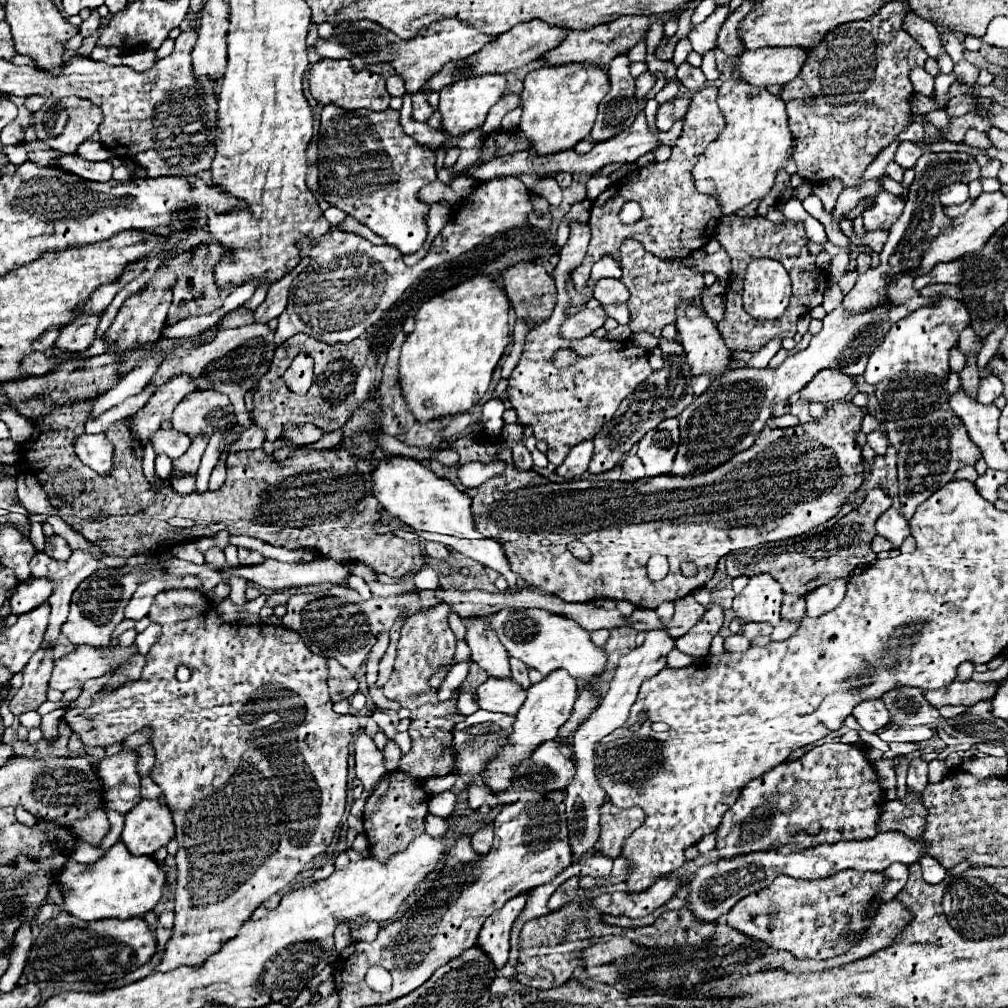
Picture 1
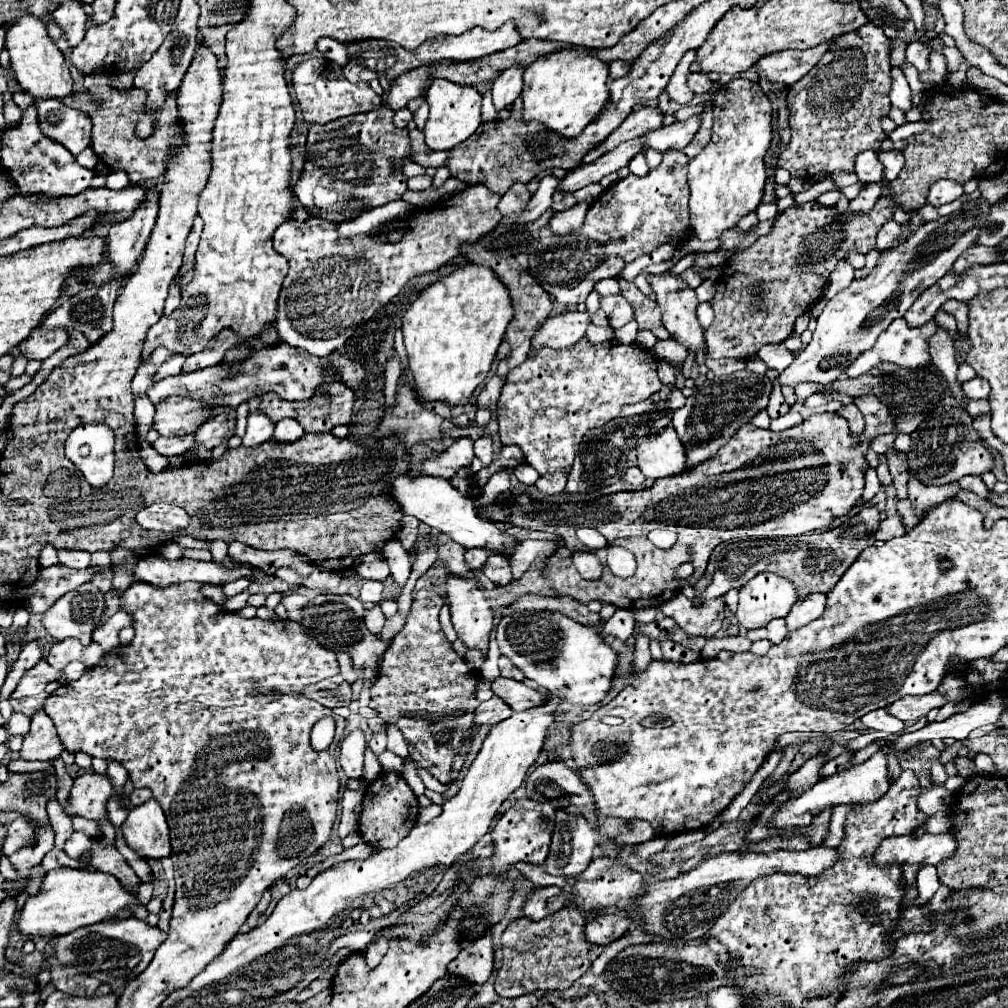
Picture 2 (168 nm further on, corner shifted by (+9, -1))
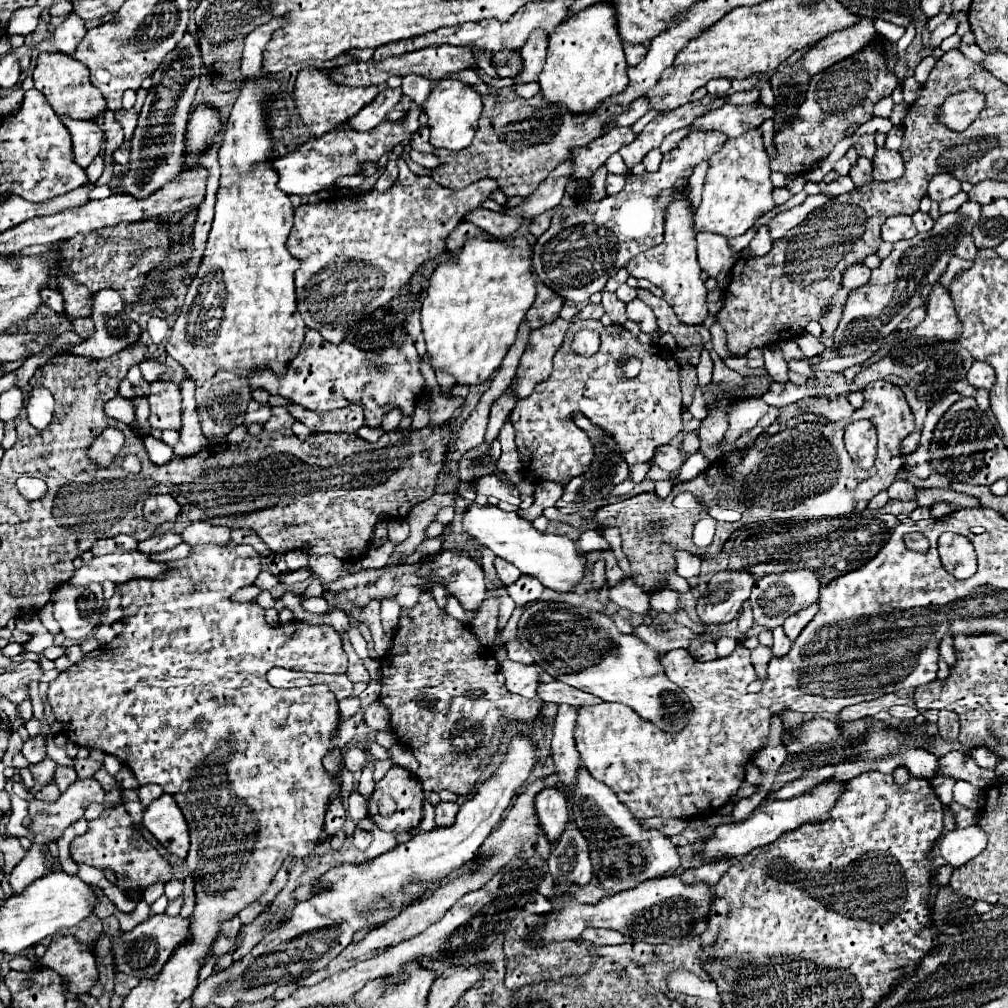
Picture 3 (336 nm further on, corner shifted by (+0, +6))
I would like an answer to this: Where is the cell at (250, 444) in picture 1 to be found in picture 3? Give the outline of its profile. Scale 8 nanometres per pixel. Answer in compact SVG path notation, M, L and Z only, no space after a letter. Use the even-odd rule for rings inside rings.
M271 406L271 418L263 424L265 432L275 432L275 430L283 430L283 428L291 428L295 422L295 418L291 418L291 414L285 408L277 408Z

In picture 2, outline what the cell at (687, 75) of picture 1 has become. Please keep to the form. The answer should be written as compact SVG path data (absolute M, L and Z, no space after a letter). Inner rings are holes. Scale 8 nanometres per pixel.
M690 73L688 75L688 87L696 95L704 95L704 93L710 93L712 91L712 81L706 75L702 75L702 73Z

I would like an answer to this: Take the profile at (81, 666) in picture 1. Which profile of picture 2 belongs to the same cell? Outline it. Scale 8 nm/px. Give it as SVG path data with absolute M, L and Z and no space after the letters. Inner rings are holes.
M44 659L38 661L30 671L26 671L26 675L18 681L12 699L20 699L26 695L38 695L46 689L46 685L50 681L58 681L58 671L52 669Z

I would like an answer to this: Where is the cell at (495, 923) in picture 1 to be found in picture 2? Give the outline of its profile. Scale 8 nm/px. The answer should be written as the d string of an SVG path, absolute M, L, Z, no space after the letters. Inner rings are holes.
M492 935L480 937L470 947L462 949L458 957L448 965L448 973L454 973L458 977L468 977L470 983L482 985L488 981L494 965L492 955Z

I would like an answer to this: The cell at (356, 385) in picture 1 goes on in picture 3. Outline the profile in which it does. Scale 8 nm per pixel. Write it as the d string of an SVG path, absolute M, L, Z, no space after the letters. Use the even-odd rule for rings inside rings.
M289 402L287 410L295 420L301 420L307 428L311 428L311 432L357 432L365 424L363 406L359 402L321 414L309 414L307 408L295 402Z

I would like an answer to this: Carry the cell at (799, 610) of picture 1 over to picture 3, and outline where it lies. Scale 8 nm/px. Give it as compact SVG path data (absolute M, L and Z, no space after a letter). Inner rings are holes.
M779 626L779 628L775 628L773 630L773 636L775 636L775 644L773 644L773 654L775 656L785 656L787 652L789 652L789 646L791 646L791 640L787 638L787 634L785 634L785 630Z

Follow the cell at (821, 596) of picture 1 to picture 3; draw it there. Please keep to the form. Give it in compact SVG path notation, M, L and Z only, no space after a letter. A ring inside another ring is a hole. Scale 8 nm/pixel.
M819 602L807 606L807 608L803 608L803 610L799 610L797 614L791 614L791 616L785 620L783 628L785 628L785 632L789 634L791 640L795 640L795 636L799 636L799 632L813 620L813 616L817 614L817 610L819 610Z

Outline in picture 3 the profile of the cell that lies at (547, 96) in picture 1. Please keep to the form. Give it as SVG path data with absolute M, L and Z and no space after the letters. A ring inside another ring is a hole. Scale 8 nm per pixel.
M607 2L589 6L575 14L549 36L547 62L539 74L541 96L545 102L559 104L571 114L593 114L603 100L627 88L627 62L623 42L615 34L615 10Z

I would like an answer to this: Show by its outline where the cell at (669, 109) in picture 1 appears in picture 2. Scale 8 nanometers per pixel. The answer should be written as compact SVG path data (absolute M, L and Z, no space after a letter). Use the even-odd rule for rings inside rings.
M646 107L646 109L640 109L640 111L632 111L618 129L614 129L608 139L598 145L596 149L592 149L584 159L582 163L594 163L598 157L602 157L604 153L608 153L610 149L618 147L620 143L624 141L630 141L630 139L636 139L644 133L648 133L650 129L658 129L662 125L662 113L660 109L652 109L652 107Z

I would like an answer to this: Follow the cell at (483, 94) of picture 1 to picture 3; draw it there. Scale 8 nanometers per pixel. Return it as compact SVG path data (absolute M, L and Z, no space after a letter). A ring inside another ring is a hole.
M443 78L435 84L429 100L423 106L423 112L429 116L429 128L431 128L431 144L435 148L449 148L449 150L461 150L467 148L473 140L473 134L477 130L479 116L483 112L481 94L461 80L455 78Z

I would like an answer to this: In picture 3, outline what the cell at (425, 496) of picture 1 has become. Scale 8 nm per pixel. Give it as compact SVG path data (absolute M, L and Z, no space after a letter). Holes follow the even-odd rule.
M469 502L467 508L463 510L463 528L483 548L489 548L499 558L515 564L523 574L539 578L539 582L551 590L557 592L573 590L573 586L579 584L587 570L585 558L577 554L573 540L557 534L541 534L539 530L533 528L529 520L521 518L517 512L503 512L493 504L481 506L477 502Z

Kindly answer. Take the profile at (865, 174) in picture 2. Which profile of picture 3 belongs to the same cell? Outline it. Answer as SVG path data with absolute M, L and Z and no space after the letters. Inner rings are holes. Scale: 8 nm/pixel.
M861 136L861 138L857 140L857 144L855 144L855 150L857 150L859 156L865 156L865 158L871 160L871 158L875 156L875 150L877 150L875 138L873 138L873 136Z

